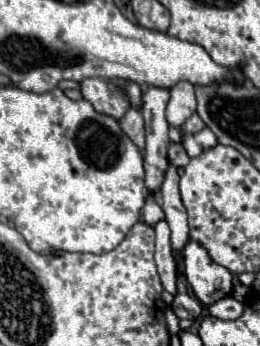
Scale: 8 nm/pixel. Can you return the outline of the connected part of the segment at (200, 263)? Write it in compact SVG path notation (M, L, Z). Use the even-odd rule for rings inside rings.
M192 238L184 248L184 264L186 280L204 306L210 306L214 300L232 294L232 272L216 264L210 258L208 250Z

